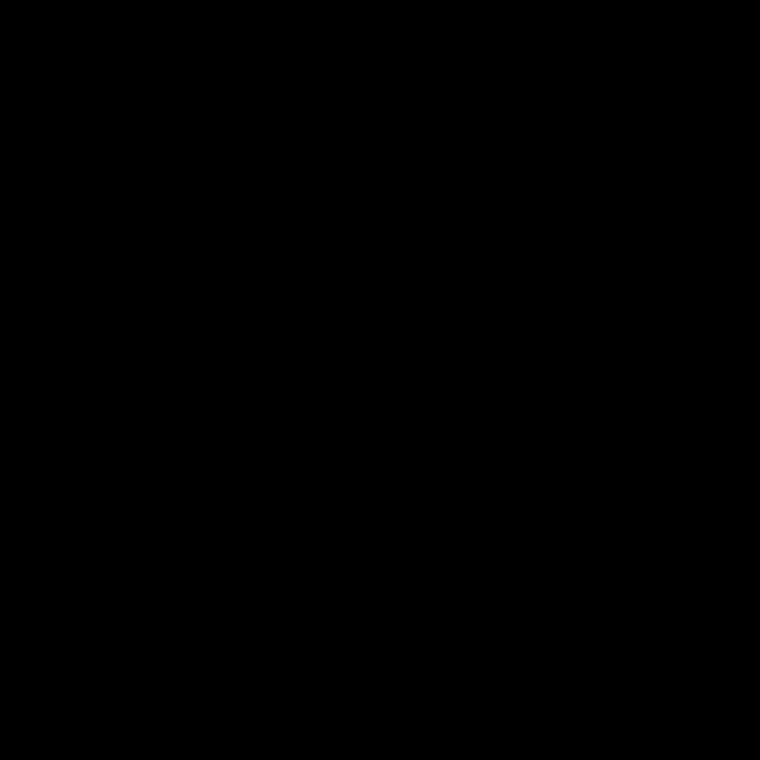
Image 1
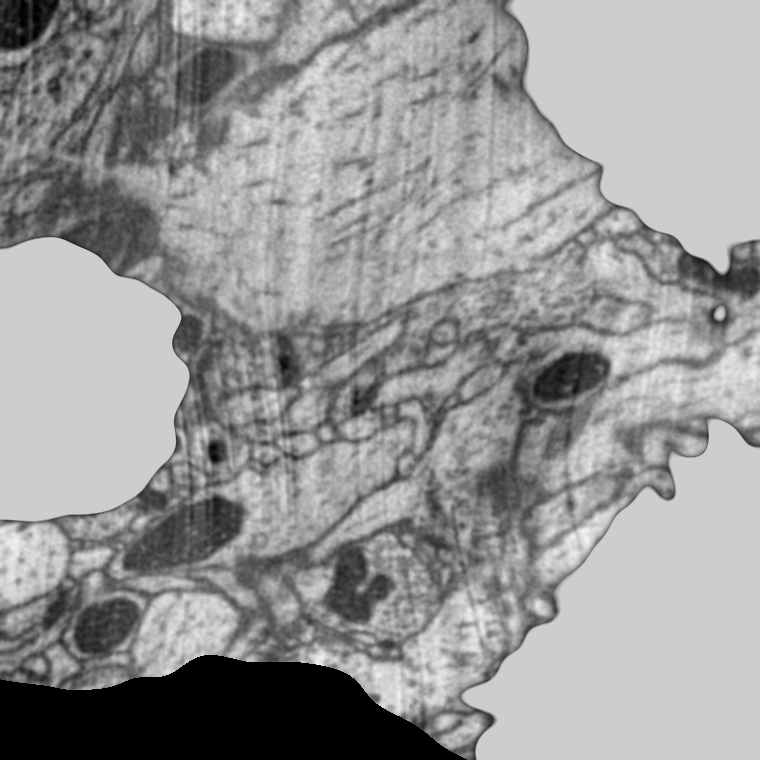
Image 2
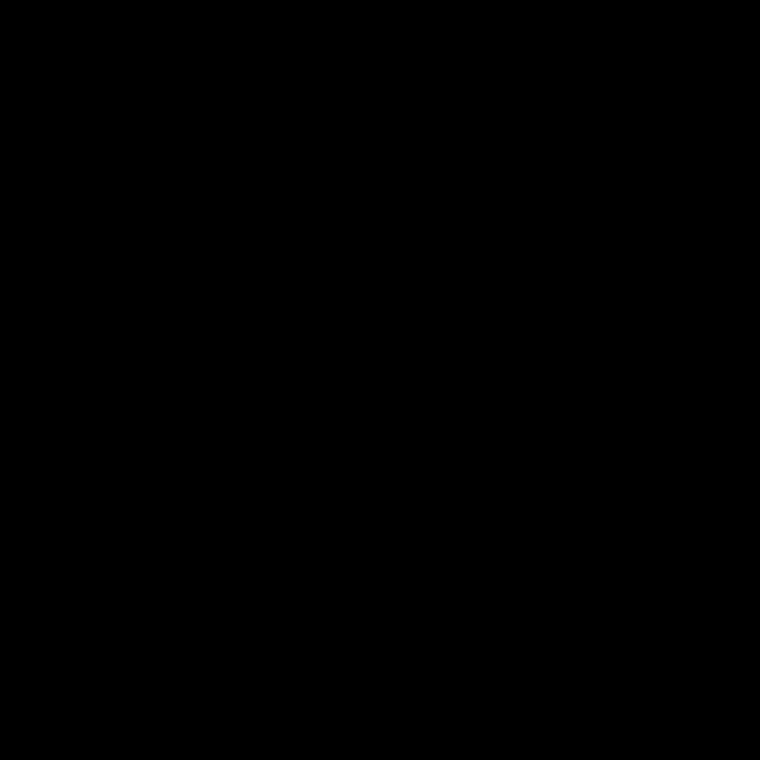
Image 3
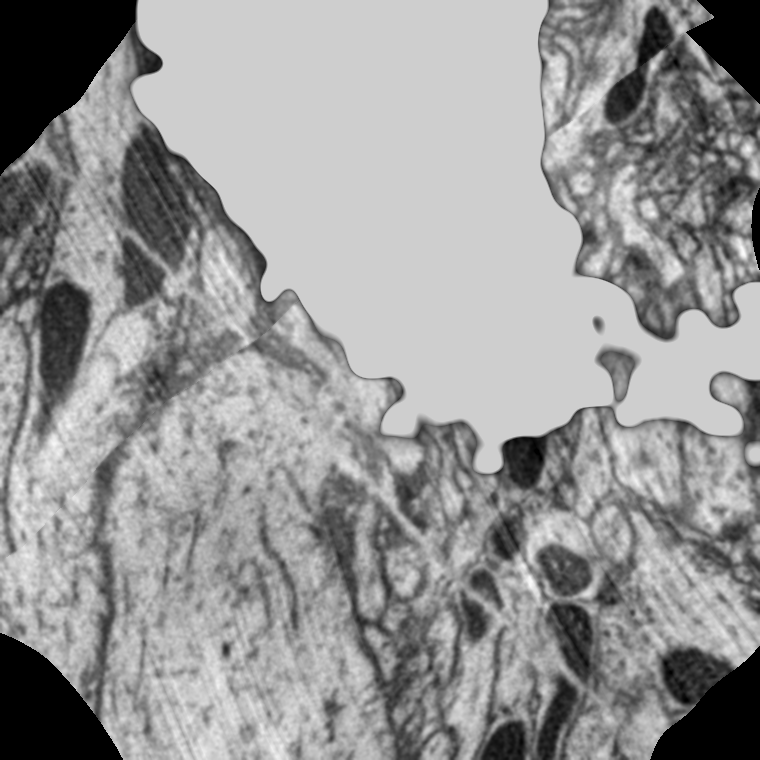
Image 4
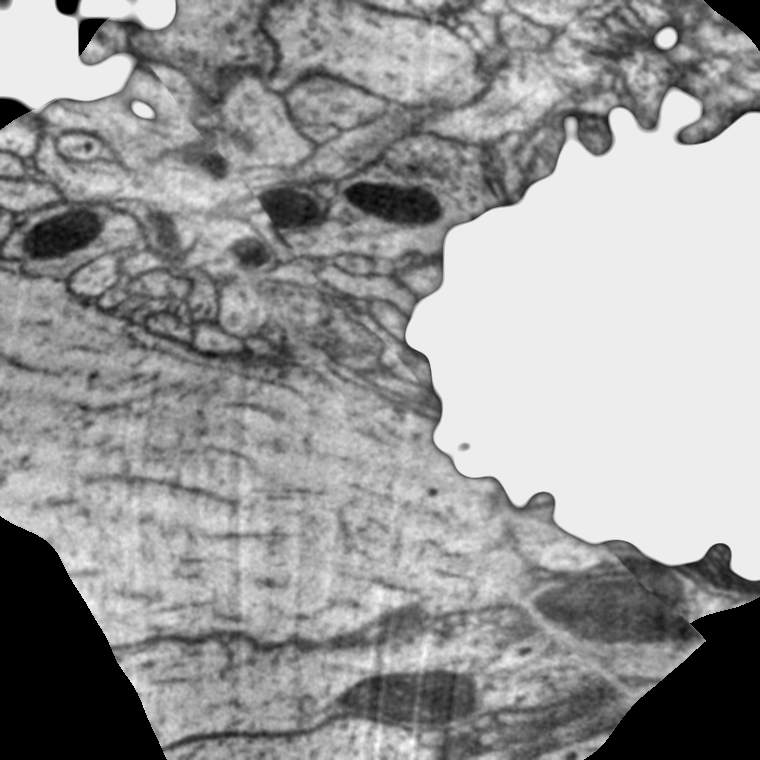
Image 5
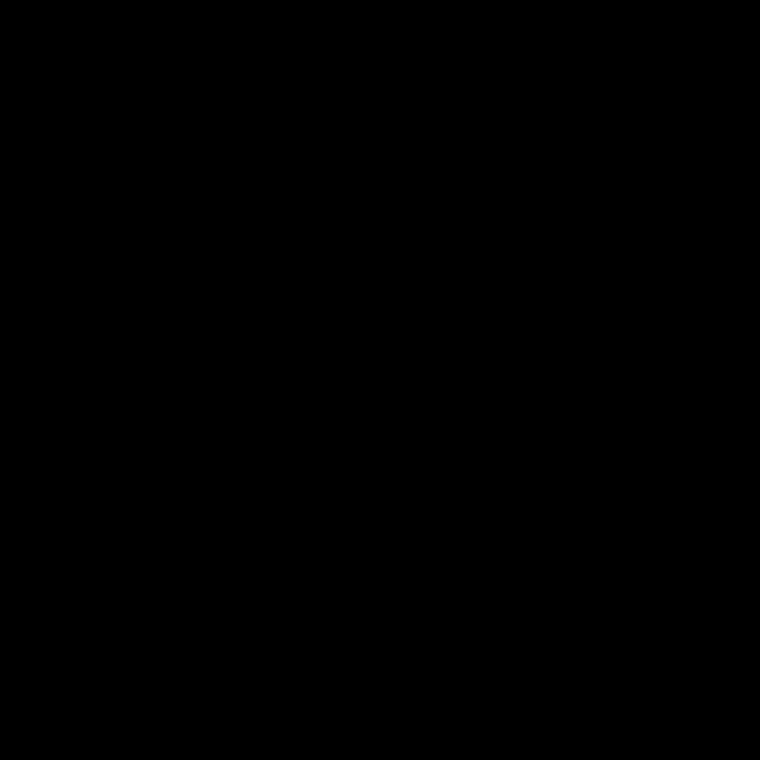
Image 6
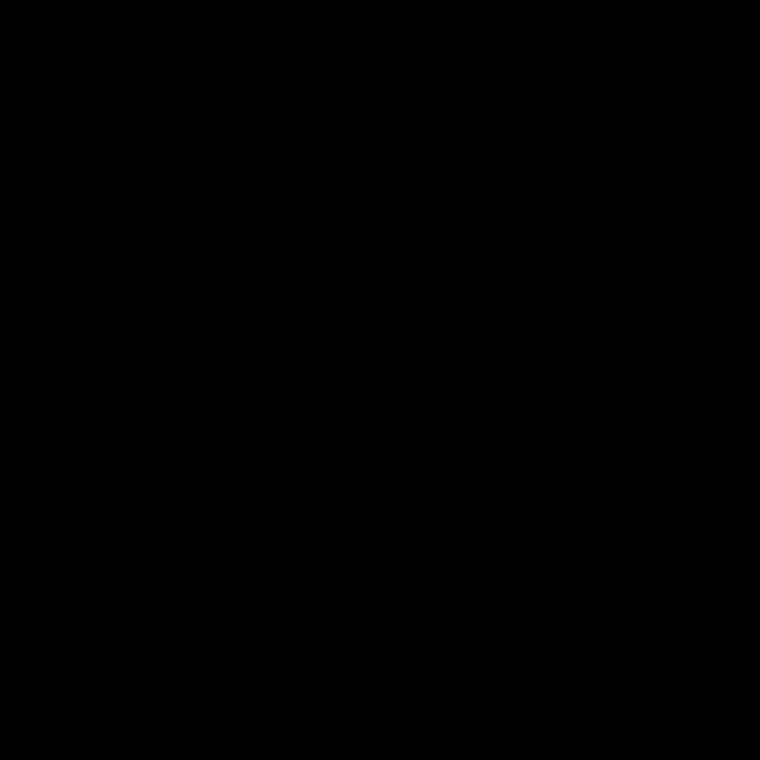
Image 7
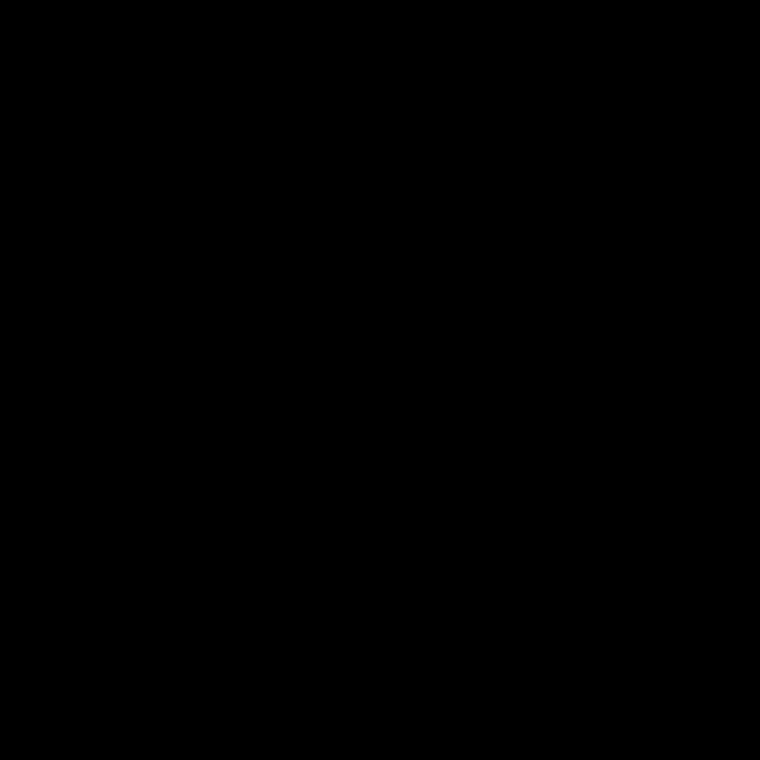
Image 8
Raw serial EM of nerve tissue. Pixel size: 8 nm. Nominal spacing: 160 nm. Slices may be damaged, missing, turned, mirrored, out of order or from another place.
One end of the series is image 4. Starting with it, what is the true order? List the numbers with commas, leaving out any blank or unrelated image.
4, 5, 2

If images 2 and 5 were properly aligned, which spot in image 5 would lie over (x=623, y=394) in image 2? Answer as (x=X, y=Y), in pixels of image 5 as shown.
(x=268, y=161)

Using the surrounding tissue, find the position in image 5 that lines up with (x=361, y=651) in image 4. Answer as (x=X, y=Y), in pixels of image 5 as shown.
(x=178, y=358)

